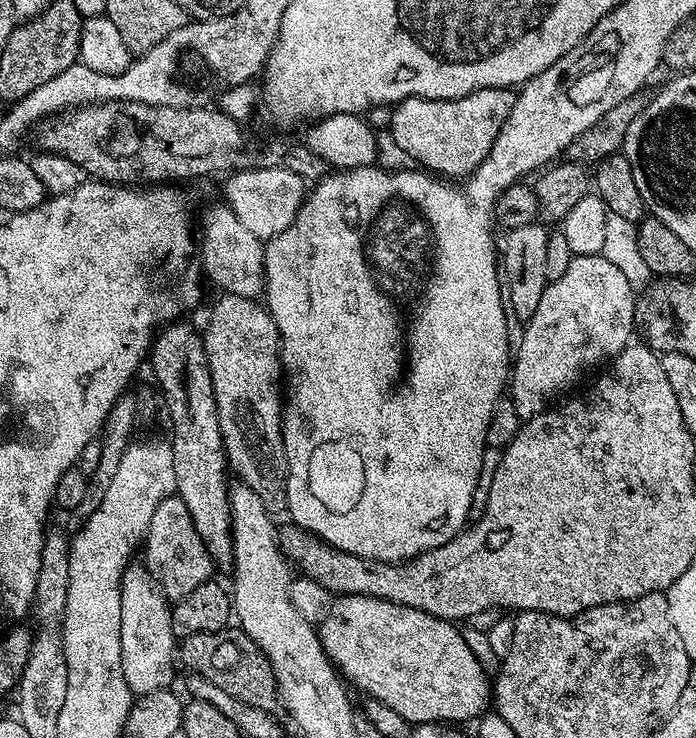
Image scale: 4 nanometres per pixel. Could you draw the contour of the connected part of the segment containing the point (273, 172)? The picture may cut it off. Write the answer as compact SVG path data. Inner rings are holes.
M255 168L245 172L233 172L224 184L224 196L234 213L254 238L265 242L273 240L286 226L294 222L306 195L306 182L294 170L281 168Z

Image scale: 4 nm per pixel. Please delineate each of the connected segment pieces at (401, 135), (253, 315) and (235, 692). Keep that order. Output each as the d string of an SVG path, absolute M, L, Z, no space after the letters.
M479 88L462 98L453 100L431 100L421 96L411 96L400 101L392 109L392 140L412 160L417 160L421 169L440 178L467 178L490 154L510 110L514 110L517 93L512 88Z
M227 294L221 295L219 297L221 300L217 302L216 305L212 308L212 313L208 316L208 329L203 329L202 335L204 337L204 349L206 350L206 354L208 355L208 365L210 366L210 378L212 379L212 385L214 386L214 398L216 399L216 405L218 406L218 422L220 423L220 429L222 430L222 438L224 439L224 455L228 457L228 467L231 469L233 473L236 472L239 479L246 485L250 486L250 490L254 490L254 494L258 494L263 498L265 504L272 506L275 505L275 500L278 502L284 500L284 487L286 486L286 482L288 481L288 463L286 462L286 450L284 449L284 425L282 423L282 365L280 362L280 330L276 323L274 322L274 318L271 314L268 313L267 307L263 303L257 302L256 300L251 300L250 298L238 298L237 296L230 296Z
M229 626L222 632L190 634L183 637L178 644L178 660L181 665L184 663L189 668L187 670L189 673L205 676L226 693L249 703L252 707L267 710L277 707L274 670L266 654L262 654L260 647L246 633L241 632L239 627Z

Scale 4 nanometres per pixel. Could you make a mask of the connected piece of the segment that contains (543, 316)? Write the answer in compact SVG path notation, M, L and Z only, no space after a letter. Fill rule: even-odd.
M602 254L573 255L570 266L566 266L562 273L562 278L544 285L538 310L534 310L532 317L523 325L524 333L520 336L520 345L517 348L515 345L514 359L510 364L510 398L521 421L543 412L553 401L563 397L567 388L574 387L591 368L599 369L630 343L634 336L636 301L632 284L626 282L618 266L614 266L614 262L610 262Z

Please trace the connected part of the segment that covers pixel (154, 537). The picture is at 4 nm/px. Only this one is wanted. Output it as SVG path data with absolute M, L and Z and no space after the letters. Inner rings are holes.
M179 494L167 496L158 502L158 510L154 510L154 518L150 518L148 532L144 535L142 556L143 552L143 566L169 602L186 598L190 590L213 579L214 561L210 550L194 528L194 518L190 516L190 510L186 510L186 502L182 502Z

